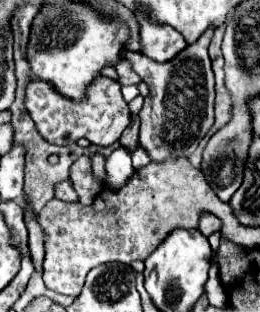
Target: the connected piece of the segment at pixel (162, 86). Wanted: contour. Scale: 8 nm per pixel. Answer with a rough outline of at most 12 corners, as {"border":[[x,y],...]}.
{"border":[[213,28],[175,60],[125,50],[149,86],[139,144],[187,158],[213,124]]}

